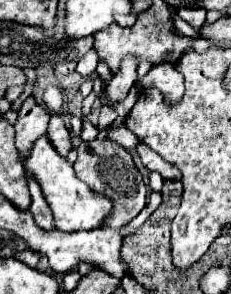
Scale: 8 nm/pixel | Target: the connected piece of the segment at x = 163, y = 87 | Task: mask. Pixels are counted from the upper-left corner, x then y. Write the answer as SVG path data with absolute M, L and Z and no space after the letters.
M171 62L157 64L137 82L137 88L157 88L161 90L161 94L165 94L165 98L175 102L183 94L183 74L179 74L179 70Z

